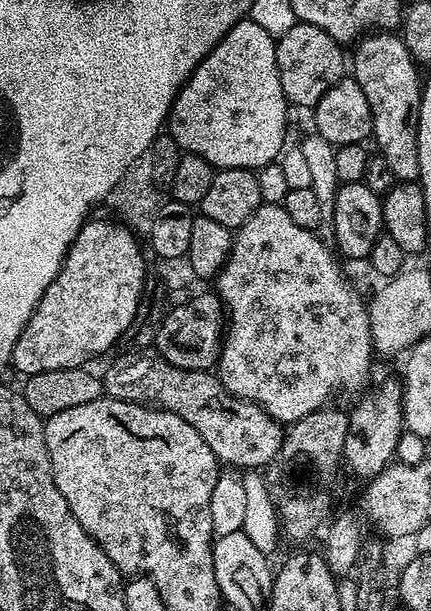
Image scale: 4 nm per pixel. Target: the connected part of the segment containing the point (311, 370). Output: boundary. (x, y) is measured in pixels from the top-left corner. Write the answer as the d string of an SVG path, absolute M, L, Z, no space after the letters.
M263 204L259 206L244 225L238 227L234 234L234 246L230 250L228 260L222 266L222 270L216 275L216 293L222 300L226 311L228 325L224 331L224 341L222 344L222 355L218 358L216 367L217 377L222 379L224 388L232 392L237 398L242 398L246 402L254 402L268 416L283 424L293 424L301 421L309 413L325 407L333 394L338 394L343 390L346 394L357 395L367 389L370 378L370 365L376 361L374 353L374 337L370 331L370 311L367 299L362 299L362 294L353 286L343 263L336 257L335 251L327 243L323 242L317 233L308 228L300 228L300 224L294 223L288 212L280 204Z

